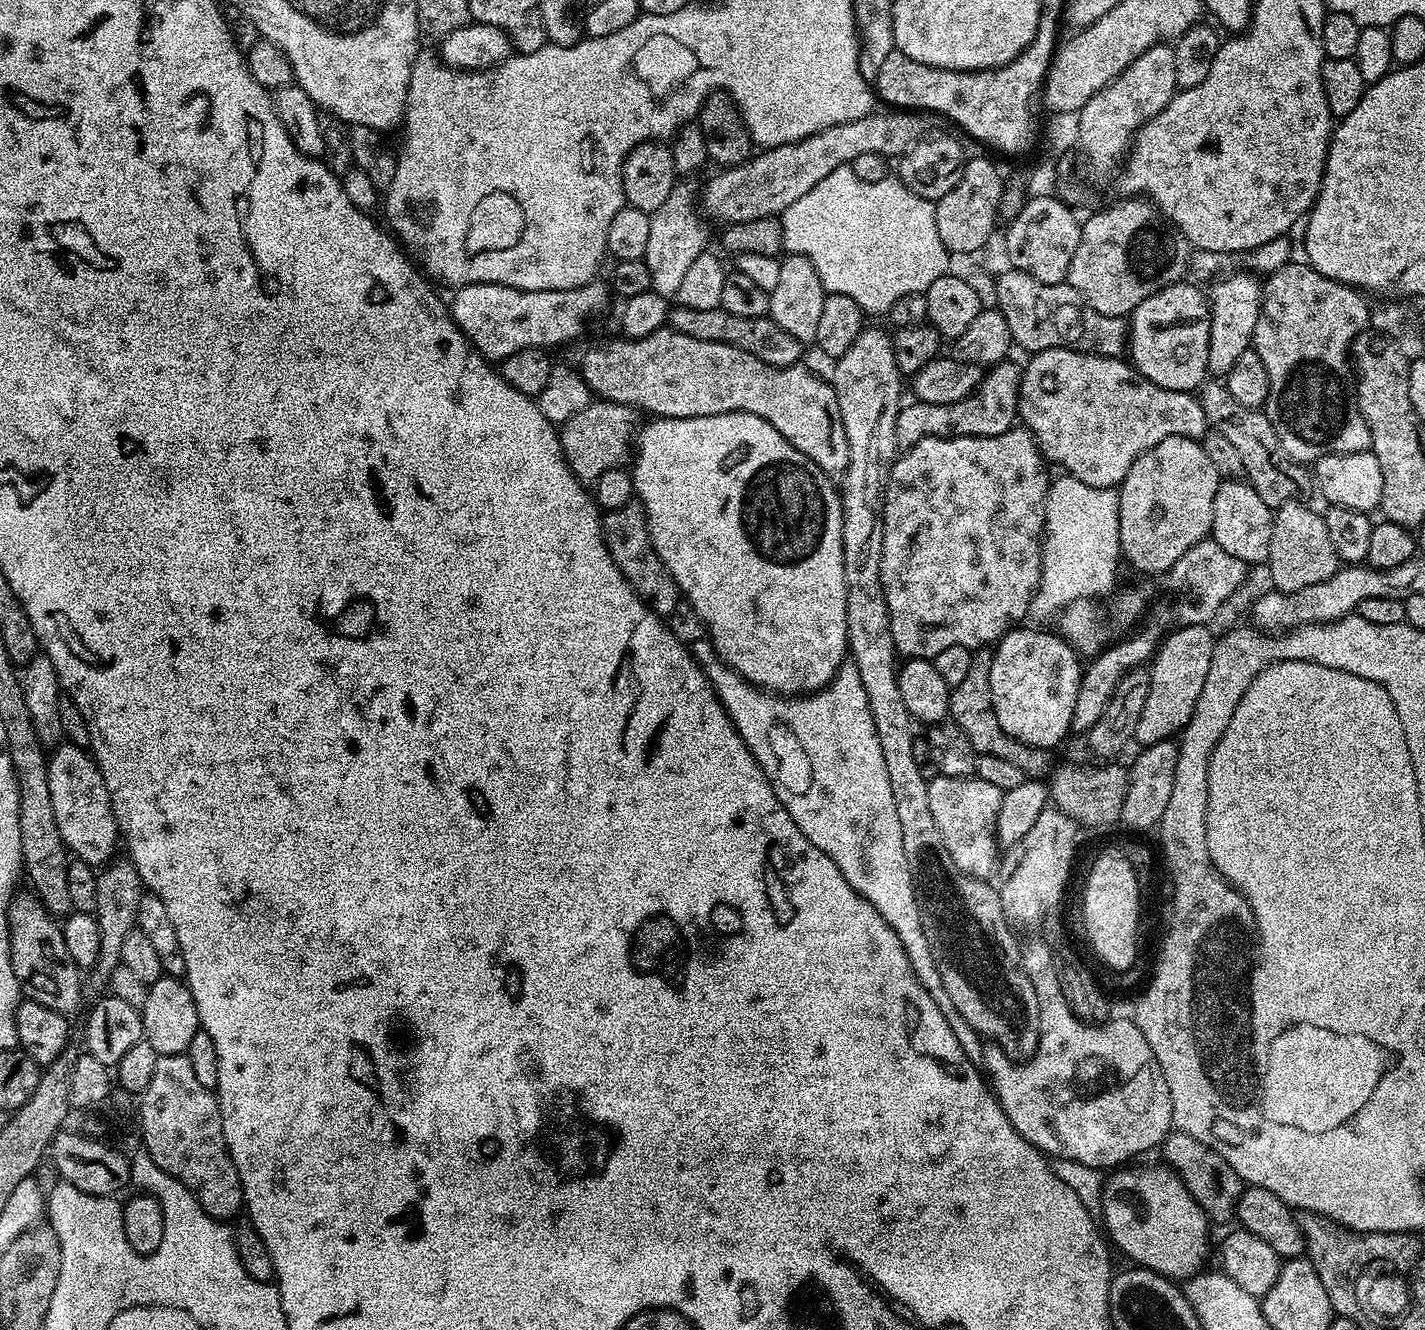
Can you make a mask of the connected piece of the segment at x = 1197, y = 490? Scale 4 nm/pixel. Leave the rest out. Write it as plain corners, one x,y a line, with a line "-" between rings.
1181,436
1162,438
1150,450
1136,459
1126,478
1118,486
1120,493
1120,555
1132,568
1140,572
1161,572
1167,574
1182,554
1195,543
1210,536
1214,518
1214,494
1218,494
1221,482
1220,471
1210,462
1203,443

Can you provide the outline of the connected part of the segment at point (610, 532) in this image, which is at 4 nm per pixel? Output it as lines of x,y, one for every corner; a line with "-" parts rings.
634,498
618,510
604,512
602,531
606,550
610,550
610,558
614,558
614,562
618,566
618,570
622,570
626,582
630,582
632,589
661,618
671,617
672,611
682,602
682,593
680,587
674,582
670,570
666,570
662,558
658,558
658,554
654,550
648,529
648,519
640,501

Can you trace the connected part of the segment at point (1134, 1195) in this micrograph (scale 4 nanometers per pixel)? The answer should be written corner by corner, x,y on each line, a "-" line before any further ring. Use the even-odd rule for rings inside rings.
1136,1166
1113,1171
1104,1185
1102,1226
1107,1239
1115,1247
1117,1244
1133,1265
1187,1282
1207,1265
1209,1218
1171,1168
1132,1167

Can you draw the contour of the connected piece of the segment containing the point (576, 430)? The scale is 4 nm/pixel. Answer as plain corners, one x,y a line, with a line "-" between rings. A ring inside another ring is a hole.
597,399
586,406
582,414
574,414
559,429
560,445
570,470
581,482
595,482
606,470
619,468
624,459
634,452
634,441
638,436
637,409
629,404
615,404
613,400

